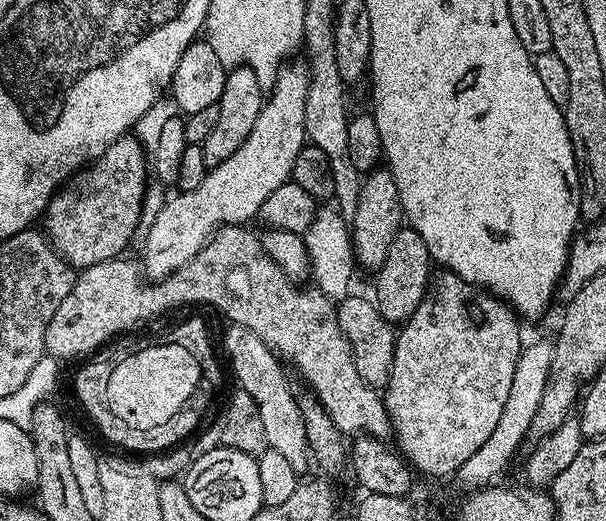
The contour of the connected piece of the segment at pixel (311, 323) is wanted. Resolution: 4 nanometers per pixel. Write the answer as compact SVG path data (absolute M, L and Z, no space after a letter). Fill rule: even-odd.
M226 224L224 228L218 228L209 240L199 250L199 254L195 254L195 258L191 258L179 270L175 270L170 276L163 277L162 280L150 282L143 275L142 269L136 263L128 264L125 258L108 260L107 262L99 262L90 268L82 268L77 272L77 281L75 286L71 286L71 294L67 294L67 298L63 298L63 303L59 305L59 310L55 310L55 318L51 318L51 322L47 326L47 334L45 335L45 350L48 355L52 356L58 362L64 360L73 360L76 356L81 358L89 358L94 355L102 346L108 345L112 336L117 336L120 332L129 332L132 328L137 328L140 324L145 324L148 320L153 320L156 316L161 316L164 312L169 312L172 308L181 308L184 304L210 304L213 308L218 308L229 324L241 324L247 330L251 330L271 349L282 361L291 363L297 367L297 372L306 380L308 387L311 389L317 401L321 403L327 410L327 414L331 418L331 422L335 422L335 426L342 434L368 434L374 438L385 438L390 435L391 425L389 415L385 409L385 402L382 393L376 388L367 386L367 382L363 382L363 378L359 378L359 370L355 370L355 358L351 354L351 346L347 342L347 338L343 334L343 330L339 330L339 318L337 317L337 304L326 298L320 290L315 286L302 286L300 283L291 281L287 278L287 274L283 274L283 270L279 270L279 266L275 266L275 262L267 254L267 250L263 250L261 245L261 236L252 232L252 227L242 226L240 224Z

